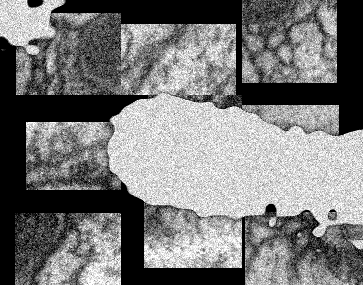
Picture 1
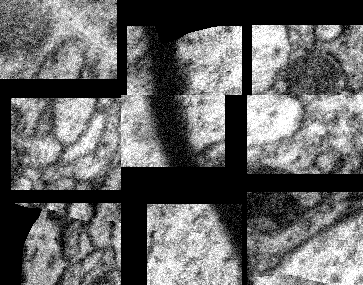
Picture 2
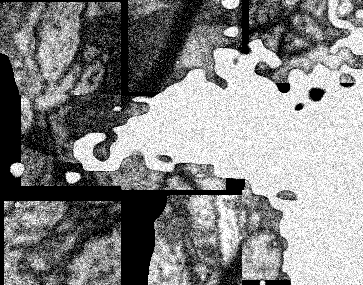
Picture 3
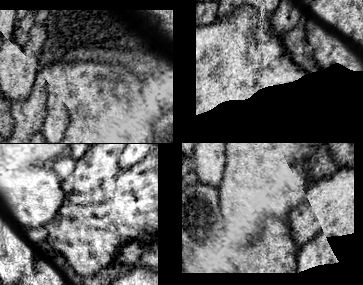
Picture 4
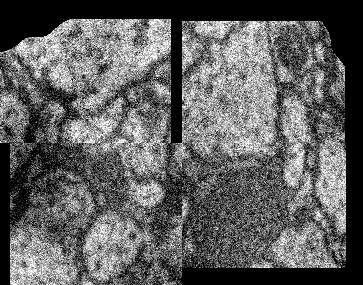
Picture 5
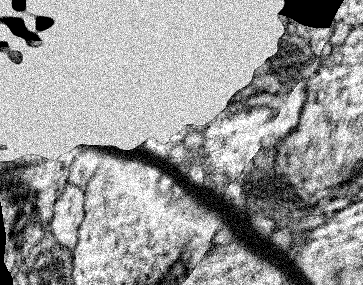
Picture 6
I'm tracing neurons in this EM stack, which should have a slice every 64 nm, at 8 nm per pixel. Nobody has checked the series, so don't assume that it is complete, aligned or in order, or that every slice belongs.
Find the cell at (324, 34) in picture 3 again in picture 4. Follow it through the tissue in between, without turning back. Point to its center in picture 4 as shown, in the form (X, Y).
(346, 150)

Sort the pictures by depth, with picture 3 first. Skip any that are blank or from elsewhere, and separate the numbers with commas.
3, 5, 4, 6, 2, 1

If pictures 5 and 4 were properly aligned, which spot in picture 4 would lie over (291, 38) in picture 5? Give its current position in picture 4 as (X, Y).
(194, 218)

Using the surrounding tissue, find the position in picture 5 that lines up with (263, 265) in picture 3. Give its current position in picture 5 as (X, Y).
(100, 256)

